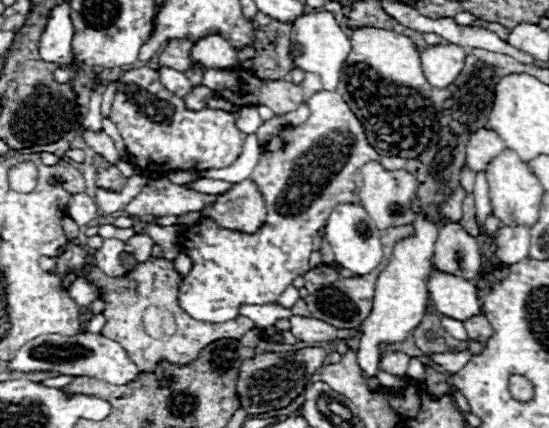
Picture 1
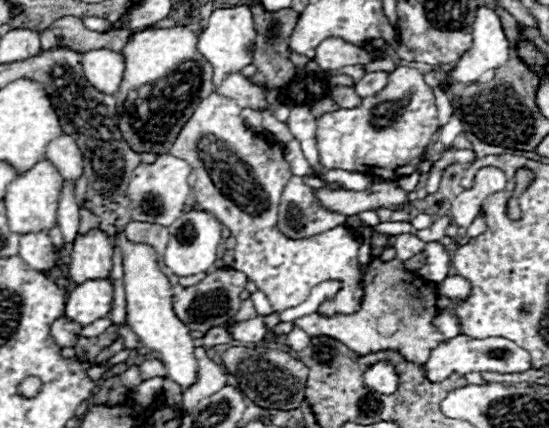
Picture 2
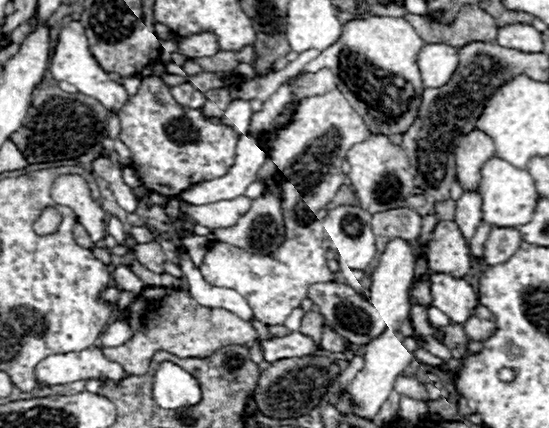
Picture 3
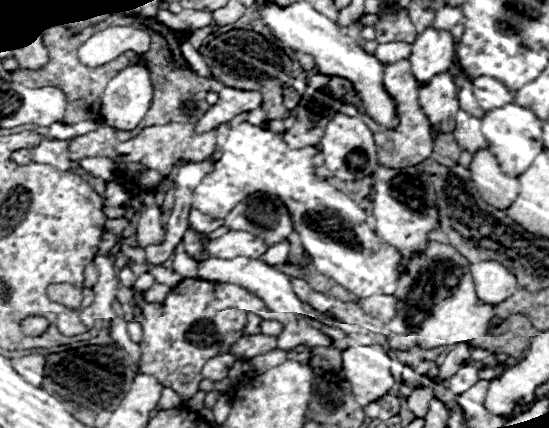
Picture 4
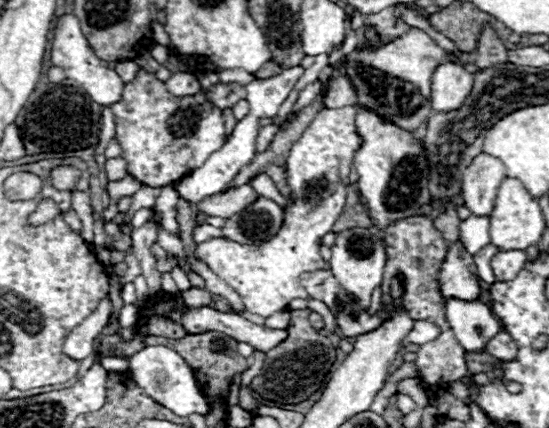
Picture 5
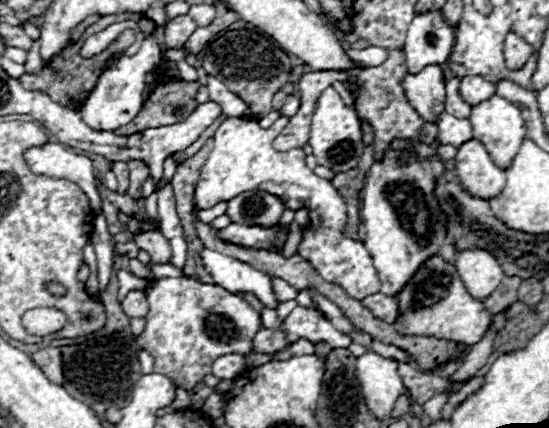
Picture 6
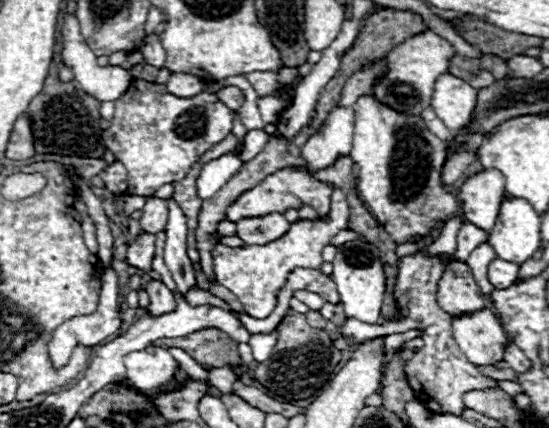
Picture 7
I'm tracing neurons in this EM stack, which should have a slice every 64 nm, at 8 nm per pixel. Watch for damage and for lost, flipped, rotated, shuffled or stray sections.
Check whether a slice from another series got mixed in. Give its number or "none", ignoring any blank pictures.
none

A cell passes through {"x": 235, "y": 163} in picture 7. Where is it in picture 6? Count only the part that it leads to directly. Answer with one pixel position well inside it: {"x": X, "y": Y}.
{"x": 234, "y": 274}

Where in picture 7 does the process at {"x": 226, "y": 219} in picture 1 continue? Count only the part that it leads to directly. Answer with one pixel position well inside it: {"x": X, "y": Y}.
{"x": 265, "y": 230}

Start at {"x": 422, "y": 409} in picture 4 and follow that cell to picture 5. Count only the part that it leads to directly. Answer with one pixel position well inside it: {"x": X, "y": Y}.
{"x": 370, "y": 0}

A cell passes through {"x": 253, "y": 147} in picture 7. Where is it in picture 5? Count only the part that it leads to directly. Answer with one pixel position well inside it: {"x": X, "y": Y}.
{"x": 265, "y": 138}

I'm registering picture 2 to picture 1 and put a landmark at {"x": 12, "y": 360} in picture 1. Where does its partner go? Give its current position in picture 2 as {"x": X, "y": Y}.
{"x": 536, "y": 360}

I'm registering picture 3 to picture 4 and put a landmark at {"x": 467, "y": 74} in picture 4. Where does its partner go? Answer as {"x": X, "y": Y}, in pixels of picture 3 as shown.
{"x": 485, "y": 274}

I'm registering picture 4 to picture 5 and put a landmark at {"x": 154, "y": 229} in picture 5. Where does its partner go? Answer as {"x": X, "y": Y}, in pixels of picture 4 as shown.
{"x": 166, "y": 241}

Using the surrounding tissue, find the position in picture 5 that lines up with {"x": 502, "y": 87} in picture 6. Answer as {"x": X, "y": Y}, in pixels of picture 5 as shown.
{"x": 531, "y": 262}

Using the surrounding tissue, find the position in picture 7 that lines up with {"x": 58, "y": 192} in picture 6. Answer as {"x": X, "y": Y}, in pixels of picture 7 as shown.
{"x": 77, "y": 303}

